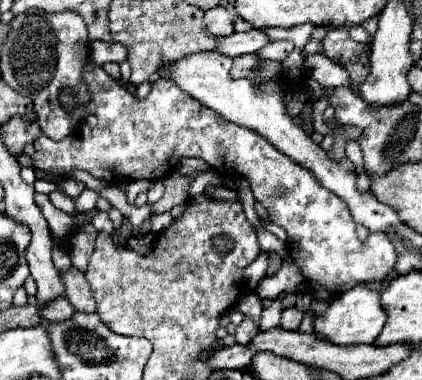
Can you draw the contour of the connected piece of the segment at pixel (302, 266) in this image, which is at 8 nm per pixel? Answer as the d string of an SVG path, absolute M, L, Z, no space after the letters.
M94 63L84 65L82 79L92 99L68 111L72 133L64 139L54 141L40 133L34 141L32 167L66 177L70 177L72 171L82 169L106 183L136 179L156 181L166 177L182 157L198 157L222 175L248 179L256 201L266 207L276 225L286 229L288 251L302 277L318 283L328 293L340 295L362 281L380 281L394 267L396 251L382 231L360 241L356 237L356 223L344 199L324 189L308 169L280 153L266 137L220 117L176 87L172 79L160 77L154 81L144 99L132 95Z

